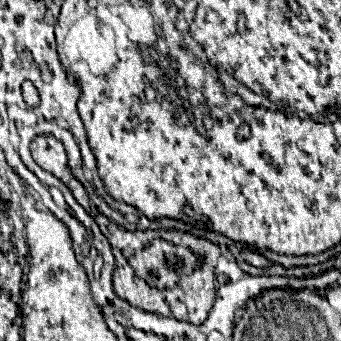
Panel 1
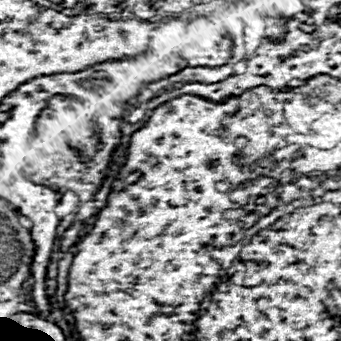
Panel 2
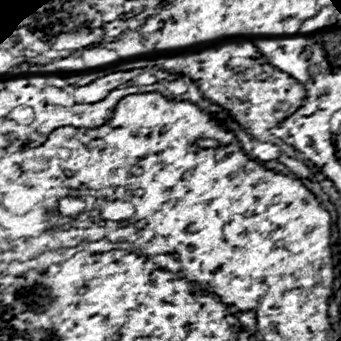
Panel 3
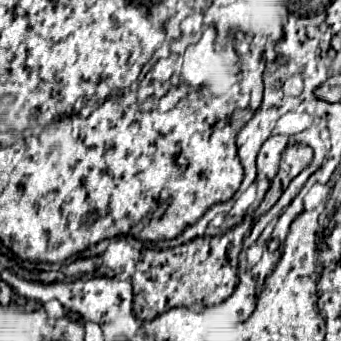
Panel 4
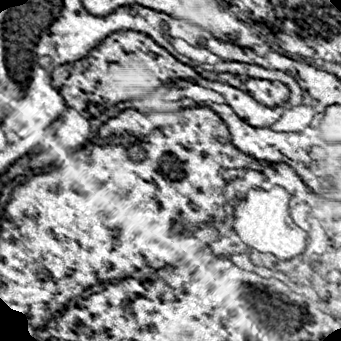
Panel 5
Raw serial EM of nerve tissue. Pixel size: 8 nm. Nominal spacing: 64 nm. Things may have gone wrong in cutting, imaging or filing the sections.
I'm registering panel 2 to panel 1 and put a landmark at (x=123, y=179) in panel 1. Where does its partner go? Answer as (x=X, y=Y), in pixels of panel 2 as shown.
(x=176, y=119)

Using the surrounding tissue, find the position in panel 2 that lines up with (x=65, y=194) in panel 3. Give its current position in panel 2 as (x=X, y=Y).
(x=283, y=147)

